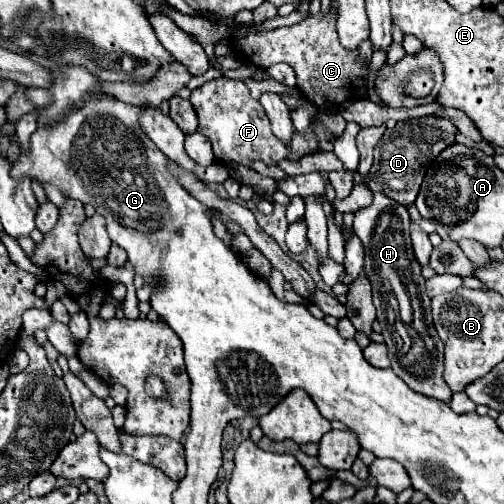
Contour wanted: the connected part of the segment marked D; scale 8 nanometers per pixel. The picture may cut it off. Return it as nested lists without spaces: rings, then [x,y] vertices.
[[[418,117],[398,121],[396,127],[386,129],[386,133],[374,149],[374,163],[368,175],[368,189],[372,193],[384,193],[400,205],[412,205],[430,163],[440,155],[440,151],[456,143],[456,135],[458,129],[452,125],[452,121],[442,117]]]

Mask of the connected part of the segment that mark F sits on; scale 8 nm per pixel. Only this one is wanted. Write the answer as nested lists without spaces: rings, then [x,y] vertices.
[[[218,77],[206,81],[202,87],[192,91],[188,101],[198,115],[198,131],[210,139],[214,157],[220,163],[240,163],[250,167],[250,161],[258,159],[266,165],[276,165],[282,159],[300,159],[316,151],[316,135],[312,127],[308,129],[308,133],[294,131],[292,147],[284,147],[284,143],[280,143],[270,131],[270,121],[264,107],[250,97],[248,87],[240,79]]]

